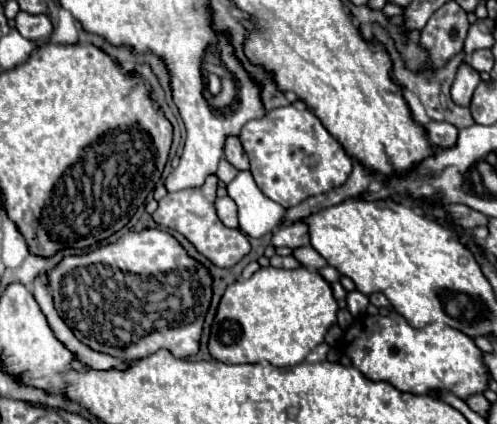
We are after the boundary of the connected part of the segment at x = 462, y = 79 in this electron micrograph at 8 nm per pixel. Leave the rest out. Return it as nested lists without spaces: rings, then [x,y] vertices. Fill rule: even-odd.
[[[463,61],[457,69],[457,75],[455,75],[455,81],[453,81],[453,87],[451,87],[451,99],[457,105],[469,105],[471,95],[473,95],[475,87],[479,85],[479,81],[481,81],[479,73],[469,63]]]

